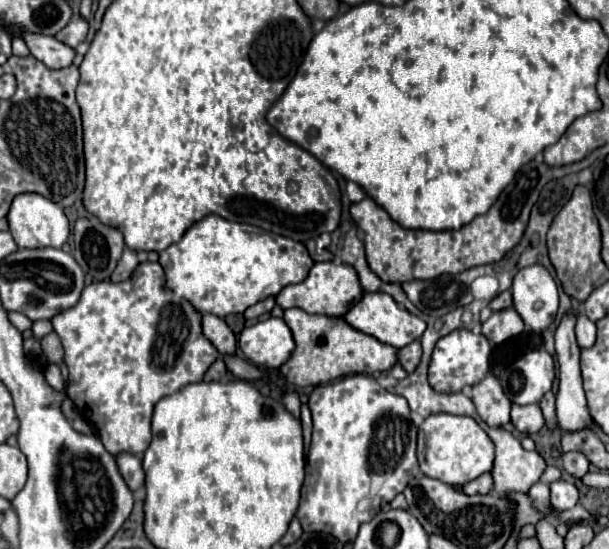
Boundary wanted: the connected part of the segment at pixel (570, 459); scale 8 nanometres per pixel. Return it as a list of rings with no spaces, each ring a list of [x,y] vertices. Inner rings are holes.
[[[569,451],[563,453],[563,467],[565,471],[569,471],[573,477],[583,477],[589,469],[589,461],[585,459],[585,455],[581,455],[579,451]]]

